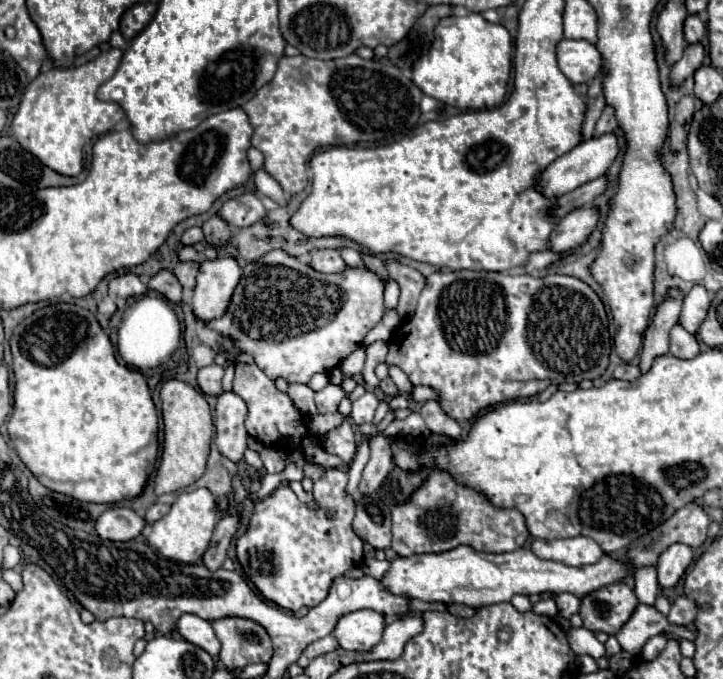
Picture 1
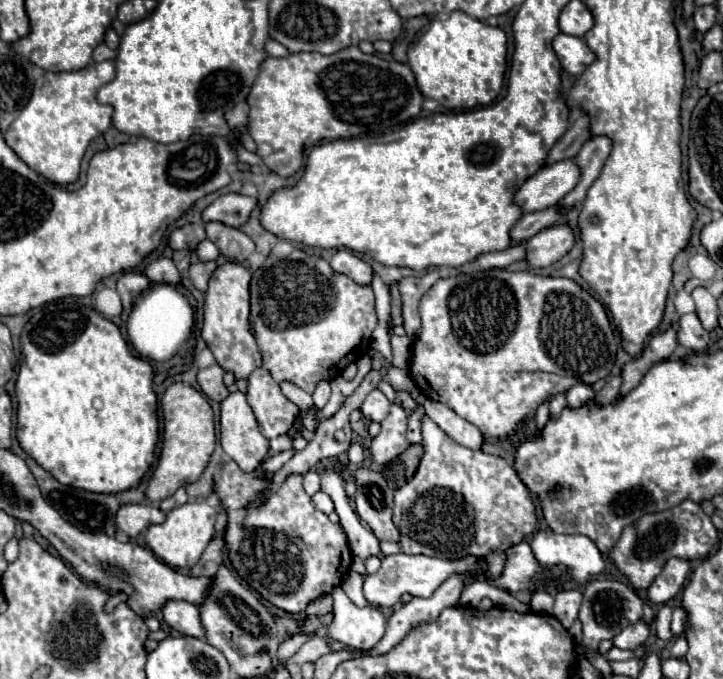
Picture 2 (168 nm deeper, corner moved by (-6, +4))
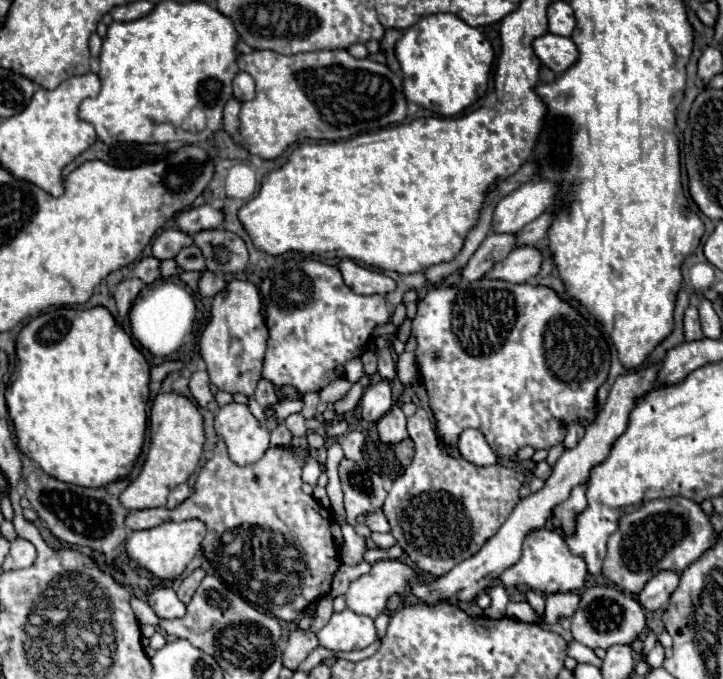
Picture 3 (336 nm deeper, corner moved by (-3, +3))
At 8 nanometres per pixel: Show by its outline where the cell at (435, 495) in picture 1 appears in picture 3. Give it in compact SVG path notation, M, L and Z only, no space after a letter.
M419 408L407 420L407 430L409 430L411 440L415 442L415 456L413 456L413 462L401 474L401 478L397 478L393 482L393 488L389 490L387 500L383 504L383 512L391 524L393 538L403 548L403 552L417 564L417 568L423 572L429 572L433 576L443 576L443 572L447 574L449 570L453 570L453 566L457 566L459 562L477 554L481 550L481 546L491 536L497 534L501 524L509 518L509 514L517 506L519 478L521 478L521 484L525 478L523 478L523 474L519 474L511 468L499 466L499 464L481 468L481 466L467 462L465 458L449 456L443 450L439 436L435 432L435 426L423 408Z

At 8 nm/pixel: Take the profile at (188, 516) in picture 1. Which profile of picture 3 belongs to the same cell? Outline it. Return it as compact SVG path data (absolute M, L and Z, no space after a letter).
M199 520L165 522L155 528L133 532L125 542L125 552L127 552L129 560L133 560L139 568L147 570L149 574L153 574L155 578L159 578L163 582L171 582L177 576L181 576L181 572L193 560L203 536L205 536L205 524L201 524Z

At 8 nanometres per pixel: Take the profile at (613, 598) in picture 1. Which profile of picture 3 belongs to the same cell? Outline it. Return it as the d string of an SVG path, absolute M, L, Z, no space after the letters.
M593 586L581 594L581 604L571 616L571 634L577 642L589 648L603 648L615 644L631 644L639 634L647 630L643 606L629 594L611 586Z

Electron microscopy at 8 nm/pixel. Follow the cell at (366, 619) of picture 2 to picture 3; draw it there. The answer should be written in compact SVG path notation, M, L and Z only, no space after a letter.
M349 610L331 616L325 628L317 632L319 646L327 650L361 650L375 642L377 630L369 616L357 616Z

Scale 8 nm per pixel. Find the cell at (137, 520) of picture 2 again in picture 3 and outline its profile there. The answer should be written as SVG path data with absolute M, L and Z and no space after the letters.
M217 438L213 458L199 470L195 492L183 504L173 510L133 510L125 522L131 530L147 530L169 520L201 520L207 528L201 550L217 576L247 602L293 622L309 604L331 590L333 574L341 564L339 548L331 536L329 510L305 494L301 486L301 462L289 448L269 448L259 462L239 466L229 458L225 442Z

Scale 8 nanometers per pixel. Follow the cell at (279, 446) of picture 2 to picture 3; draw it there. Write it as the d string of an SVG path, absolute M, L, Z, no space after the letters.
M280 423L273 432L271 432L271 446L291 446L291 432L287 430L284 423Z

